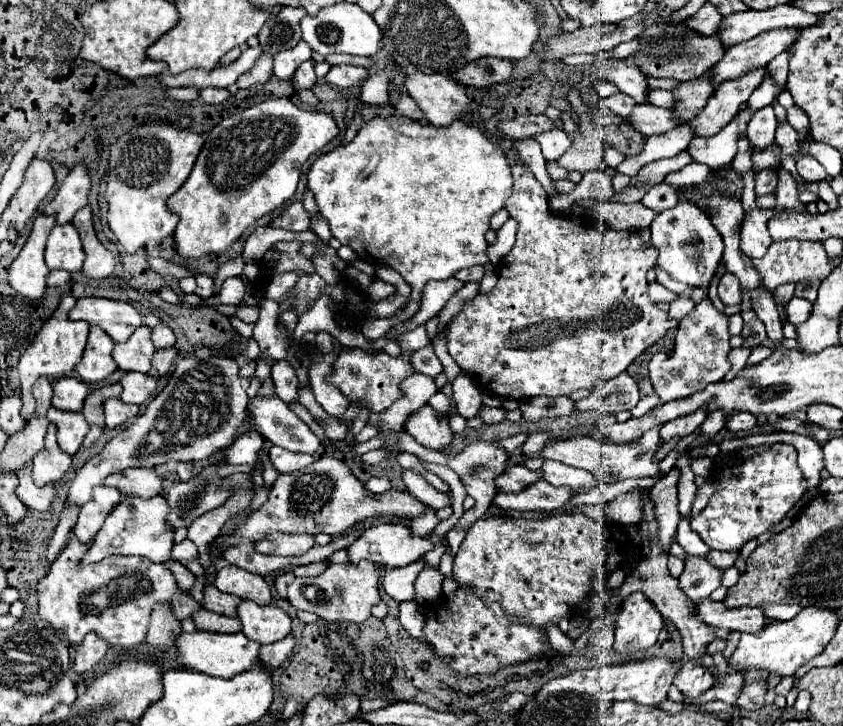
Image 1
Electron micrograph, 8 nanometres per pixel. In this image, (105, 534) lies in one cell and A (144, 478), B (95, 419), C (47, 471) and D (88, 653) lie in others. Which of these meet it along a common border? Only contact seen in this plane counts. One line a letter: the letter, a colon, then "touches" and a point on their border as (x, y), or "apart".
A: touches (142, 497)
B: apart
C: apart
D: apart

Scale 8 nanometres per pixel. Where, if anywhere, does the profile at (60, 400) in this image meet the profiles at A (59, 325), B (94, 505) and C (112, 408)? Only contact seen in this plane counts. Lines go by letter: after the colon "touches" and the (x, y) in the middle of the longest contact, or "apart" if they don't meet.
A: touches (63, 376)
B: apart
C: apart

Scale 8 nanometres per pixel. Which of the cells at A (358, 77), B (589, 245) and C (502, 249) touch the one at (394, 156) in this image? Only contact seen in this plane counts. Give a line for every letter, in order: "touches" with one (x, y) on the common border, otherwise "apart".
A: apart
B: touches (512, 185)
C: touches (487, 254)

